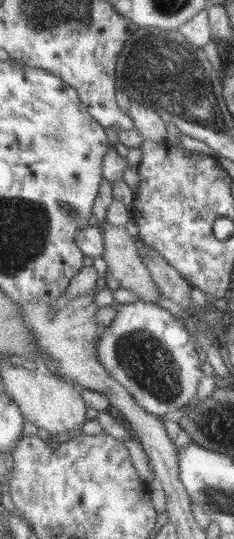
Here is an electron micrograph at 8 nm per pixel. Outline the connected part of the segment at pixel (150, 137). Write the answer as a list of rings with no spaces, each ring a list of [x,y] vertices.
[[[132,100],[129,107],[129,115],[134,119],[135,128],[142,134],[145,140],[160,143],[169,138],[168,124],[161,114],[150,109],[143,102]]]

